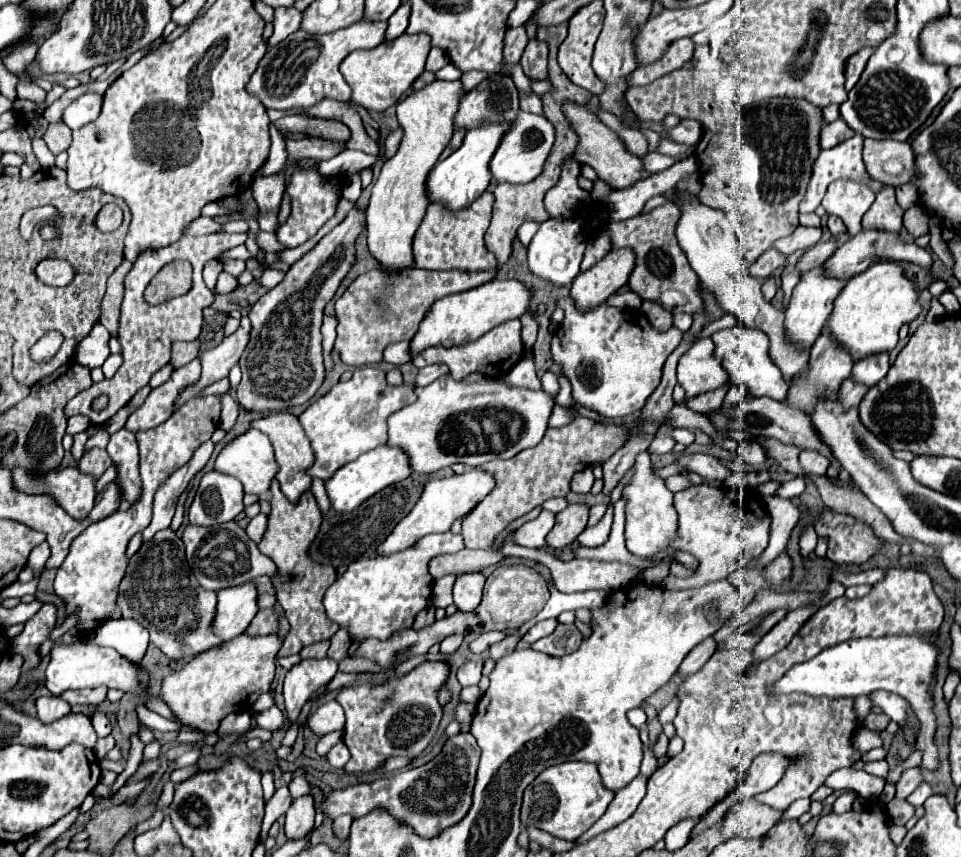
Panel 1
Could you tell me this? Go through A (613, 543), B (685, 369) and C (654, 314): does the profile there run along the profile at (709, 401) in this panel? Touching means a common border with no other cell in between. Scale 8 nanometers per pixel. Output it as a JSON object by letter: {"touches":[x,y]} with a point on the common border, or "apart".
{"A":"apart","B":{"touches":[710,390]},"C":"apart"}

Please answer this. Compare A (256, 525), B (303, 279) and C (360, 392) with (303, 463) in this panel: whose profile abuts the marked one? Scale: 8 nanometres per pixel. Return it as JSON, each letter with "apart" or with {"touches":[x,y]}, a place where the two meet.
{"A":"apart","B":{"touches":[281,411]},"C":{"touches":[310,445]}}

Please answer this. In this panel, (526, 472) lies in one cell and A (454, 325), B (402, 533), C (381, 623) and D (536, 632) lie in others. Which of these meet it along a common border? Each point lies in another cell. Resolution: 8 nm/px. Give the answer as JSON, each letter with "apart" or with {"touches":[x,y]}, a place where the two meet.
{"A":"apart","B":{"touches":[487,493]},"C":{"touches":[462,540]},"D":"apart"}

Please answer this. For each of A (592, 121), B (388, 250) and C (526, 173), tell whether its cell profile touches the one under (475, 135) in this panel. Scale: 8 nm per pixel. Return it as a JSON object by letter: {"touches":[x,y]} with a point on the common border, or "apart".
{"A":"apart","B":{"touches":[425,182]},"C":{"touches":[493,152]}}

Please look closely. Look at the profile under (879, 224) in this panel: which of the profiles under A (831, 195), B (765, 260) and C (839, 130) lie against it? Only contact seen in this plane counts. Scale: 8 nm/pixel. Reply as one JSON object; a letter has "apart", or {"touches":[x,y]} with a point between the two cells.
{"A":{"touches":[865,212]},"B":"apart","C":"apart"}

